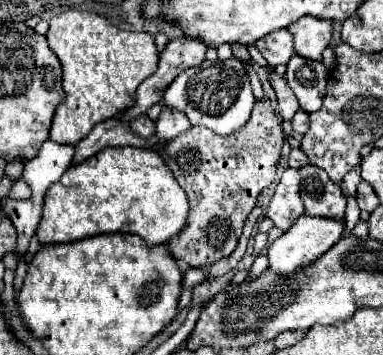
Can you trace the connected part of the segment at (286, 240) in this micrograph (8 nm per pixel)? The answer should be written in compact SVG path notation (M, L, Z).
M299 217L293 227L283 233L281 237L277 237L275 241L269 243L267 247L267 259L269 259L269 267L271 271L279 273L279 275L293 275L299 269L311 265L315 259L319 259L329 247L333 247L341 235L343 235L343 221L325 221L321 217Z

